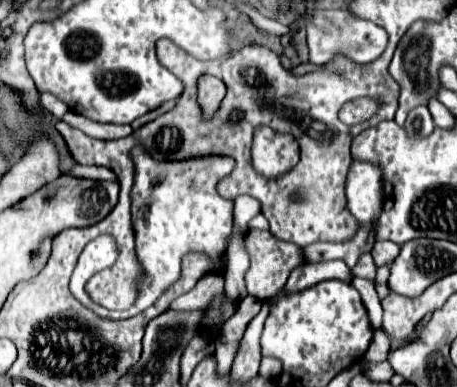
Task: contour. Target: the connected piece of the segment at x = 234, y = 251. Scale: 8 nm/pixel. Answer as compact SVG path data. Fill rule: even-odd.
M245 233L235 235L231 239L231 245L227 247L227 269L225 269L225 291L231 299L243 299L247 297L245 289L245 273L249 269L249 255L245 249Z

